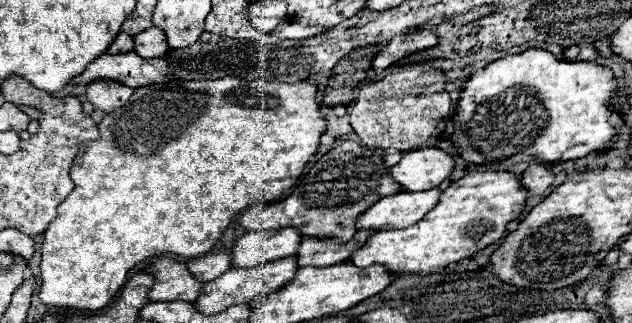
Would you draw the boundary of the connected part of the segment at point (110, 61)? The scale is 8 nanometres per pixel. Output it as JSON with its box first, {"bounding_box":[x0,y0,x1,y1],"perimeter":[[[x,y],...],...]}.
{"bounding_box":[65,52,173,96],"perimeter":[[[135,52],[119,54],[119,56],[101,54],[65,88],[71,88],[71,94],[67,96],[85,94],[87,84],[91,84],[93,80],[113,80],[119,84],[127,84],[131,88],[141,88],[147,84],[167,82],[171,74],[173,74],[173,68],[169,66],[169,60],[165,56],[145,60],[137,56]]]}

